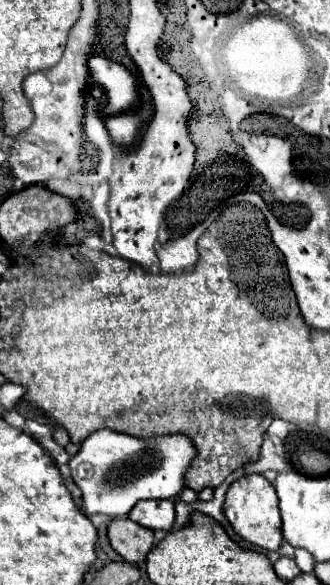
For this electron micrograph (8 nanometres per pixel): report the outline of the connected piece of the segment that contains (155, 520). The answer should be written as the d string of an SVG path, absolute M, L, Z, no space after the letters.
M148 499L138 501L128 513L128 519L134 523L152 529L152 531L170 531L174 523L174 501L168 499Z

